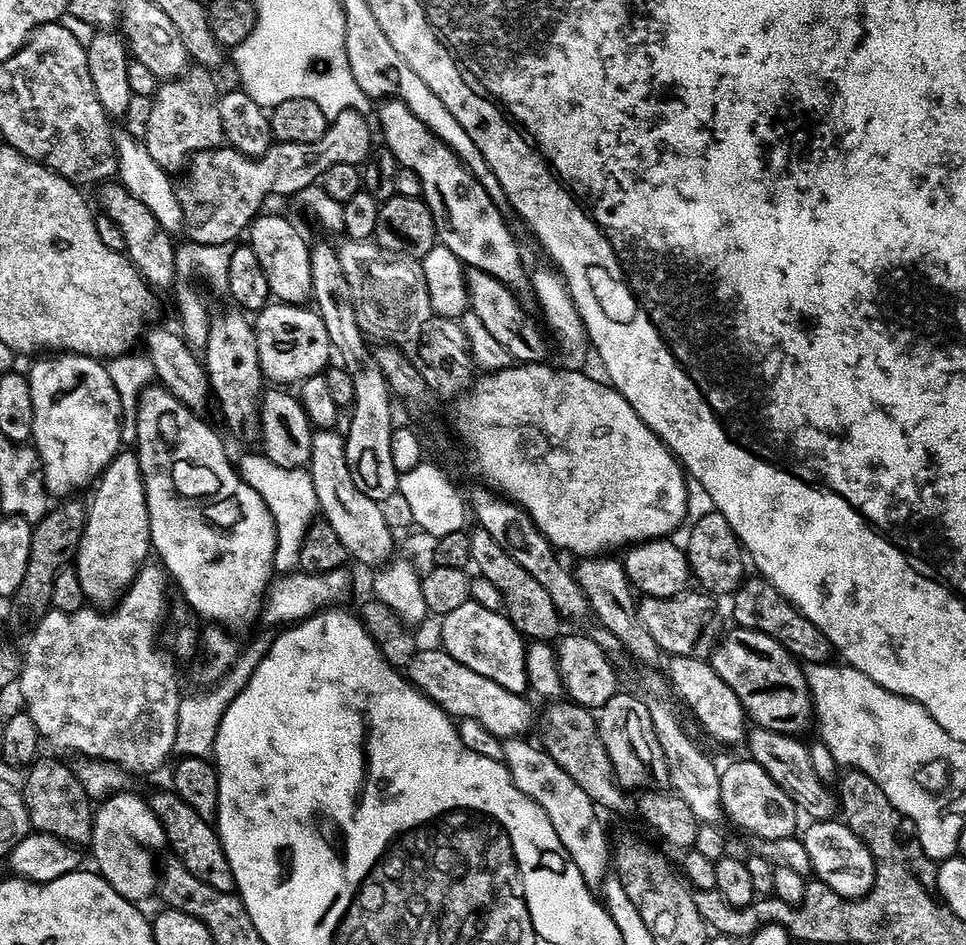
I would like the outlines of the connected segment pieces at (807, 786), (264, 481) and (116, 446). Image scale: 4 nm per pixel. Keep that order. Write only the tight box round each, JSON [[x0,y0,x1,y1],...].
[[746,727,838,820],[236,451,319,573],[27,352,122,498]]

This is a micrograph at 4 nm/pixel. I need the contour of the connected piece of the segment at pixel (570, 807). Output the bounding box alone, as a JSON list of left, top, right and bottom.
[503,738,610,889]

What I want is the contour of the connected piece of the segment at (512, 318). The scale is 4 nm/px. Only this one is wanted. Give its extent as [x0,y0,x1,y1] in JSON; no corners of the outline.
[464,268,548,364]

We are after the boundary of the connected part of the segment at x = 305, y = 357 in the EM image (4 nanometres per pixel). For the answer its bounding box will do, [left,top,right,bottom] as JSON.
[254,302,333,386]

